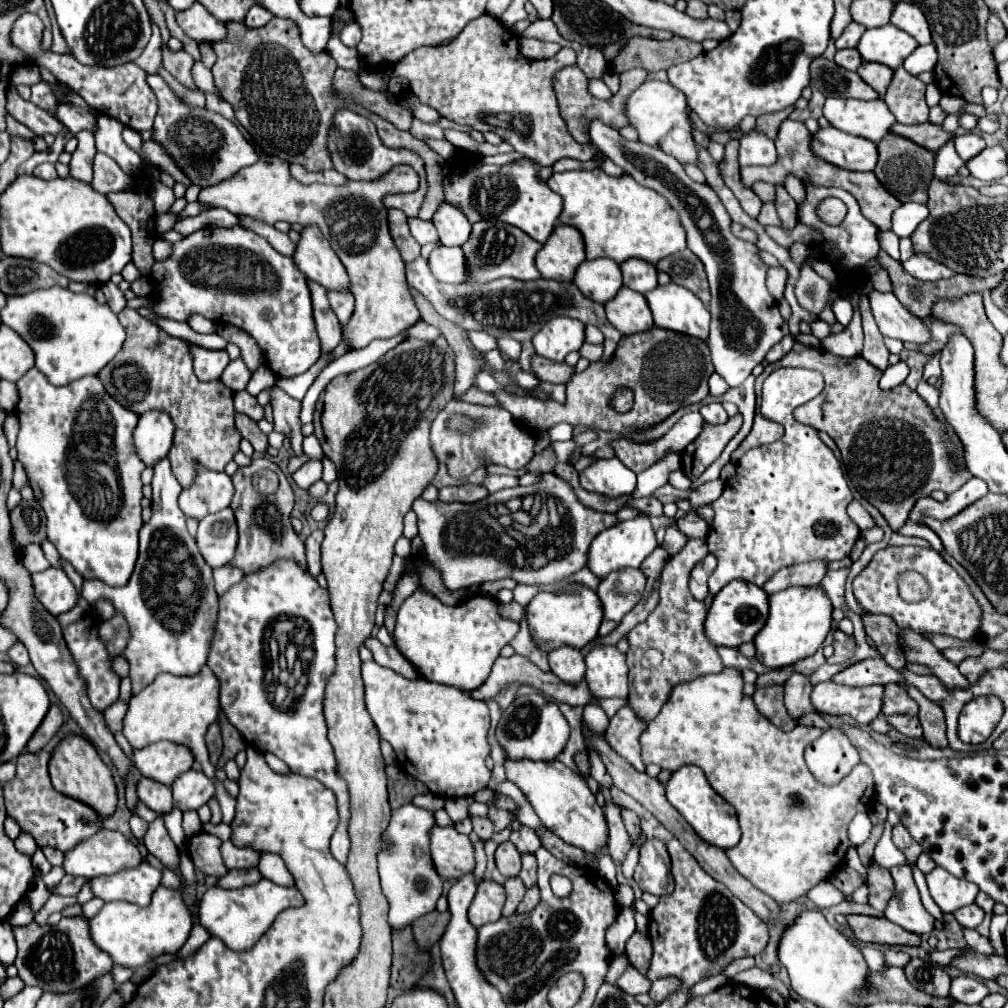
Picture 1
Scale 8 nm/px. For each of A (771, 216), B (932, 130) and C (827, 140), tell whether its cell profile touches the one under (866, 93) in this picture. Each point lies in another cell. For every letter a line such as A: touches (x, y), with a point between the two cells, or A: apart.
A: apart
B: apart
C: apart

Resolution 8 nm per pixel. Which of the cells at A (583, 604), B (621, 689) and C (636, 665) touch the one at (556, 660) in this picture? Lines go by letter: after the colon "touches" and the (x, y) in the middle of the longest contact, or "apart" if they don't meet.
A: touches (562, 645)
B: touches (585, 666)
C: apart

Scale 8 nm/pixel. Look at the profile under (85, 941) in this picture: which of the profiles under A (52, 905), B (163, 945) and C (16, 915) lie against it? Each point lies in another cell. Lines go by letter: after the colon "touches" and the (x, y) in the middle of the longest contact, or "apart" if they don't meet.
A: touches (39, 922)
B: touches (97, 945)
C: touches (23, 925)

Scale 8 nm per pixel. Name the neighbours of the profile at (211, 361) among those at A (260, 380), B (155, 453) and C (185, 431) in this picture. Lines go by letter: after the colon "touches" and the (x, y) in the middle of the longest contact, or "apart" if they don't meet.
A: apart
B: apart
C: touches (193, 368)

